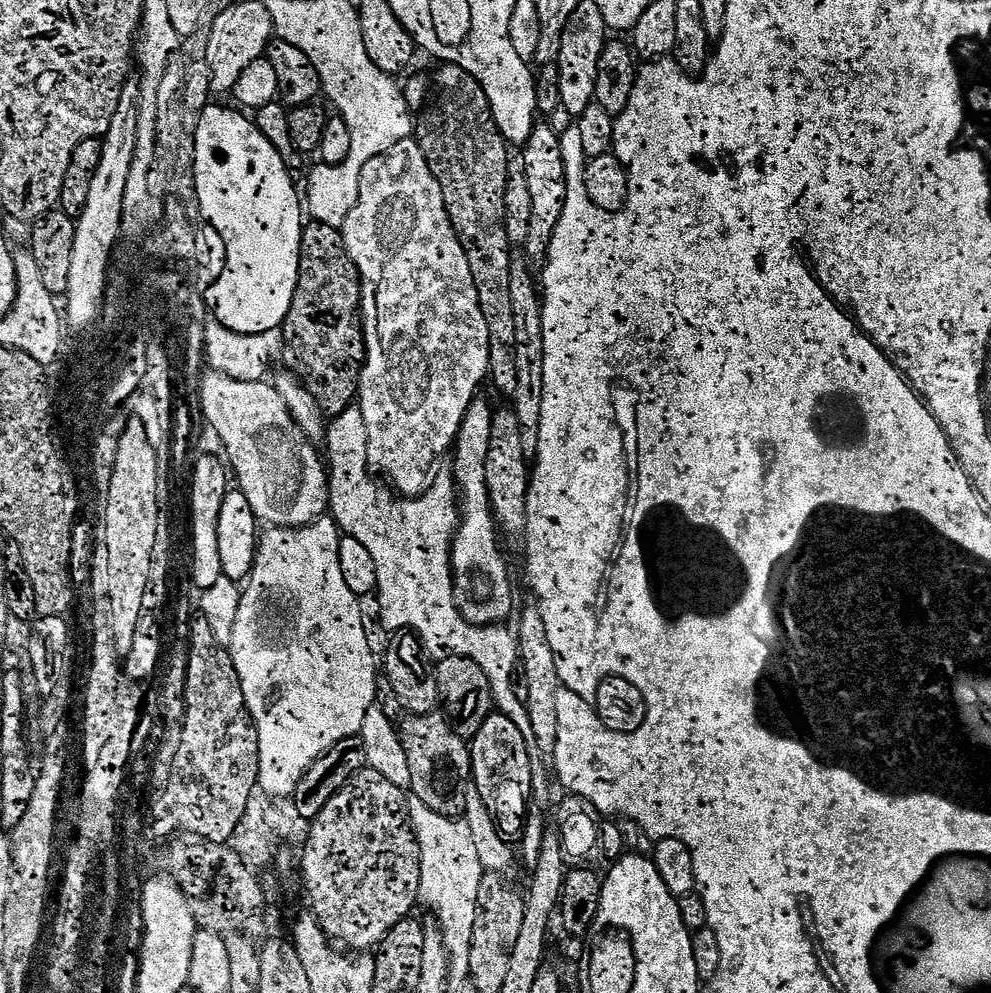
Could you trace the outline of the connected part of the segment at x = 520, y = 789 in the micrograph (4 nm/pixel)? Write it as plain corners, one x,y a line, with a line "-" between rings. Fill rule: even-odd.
508,714
488,716
482,730
478,730
478,734
471,741
472,779
482,794
482,800
490,809
490,815
497,826
498,834
508,844
515,845
524,835
525,821
530,811
528,799
532,796
532,756
528,753
529,737
527,735
524,737
523,730
510,717
504,715

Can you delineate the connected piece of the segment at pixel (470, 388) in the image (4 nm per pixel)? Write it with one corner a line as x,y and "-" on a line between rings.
409,138
398,142
381,156
370,158
362,170
360,183
360,200
350,210
342,229
344,245
350,258
356,264
362,281
362,315
364,318
364,346
366,361
364,373
360,375
360,391
358,393
358,407
362,410
362,418
368,430
368,446
366,460
369,465
377,468
375,471
381,477
389,476
391,487
401,497
419,498
432,488
432,482
438,475
436,463
444,455
453,451
456,436
464,421
464,415
472,401
477,399
480,383
487,381
490,376
490,358
492,357
492,339
490,330
486,326
486,318
482,314
482,306
478,302
478,290
474,286
474,274
470,274
470,262
458,234
454,230
452,220
448,217
446,202
442,198
442,186
434,178
430,166
426,162
426,154
420,149
415,139

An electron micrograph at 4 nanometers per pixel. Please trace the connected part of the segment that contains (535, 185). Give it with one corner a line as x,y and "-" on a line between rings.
544,122
537,123
530,138
522,145
524,152
524,176
528,179
528,196
532,199
532,217
528,220
528,238
526,248
544,248
550,250
550,238
562,218
562,210
568,197
567,164
563,160
561,133

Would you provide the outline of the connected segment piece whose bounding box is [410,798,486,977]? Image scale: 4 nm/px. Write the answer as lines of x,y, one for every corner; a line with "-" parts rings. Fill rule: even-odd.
413,799
410,804
410,823
415,831
416,838
420,842
423,855
427,857
426,864
432,867
432,876
440,889
436,896
440,899
440,912
438,919
444,930
444,941
448,946
448,955
452,957
456,965
454,968
457,977
469,975
467,966
468,955
472,949
472,935
476,925
476,913
480,911
478,906
478,890
480,879
485,876
486,871
480,864
476,853
475,842
471,838
460,840
457,844
447,844
455,830
457,821
455,819
440,816
430,806
426,806
419,799

